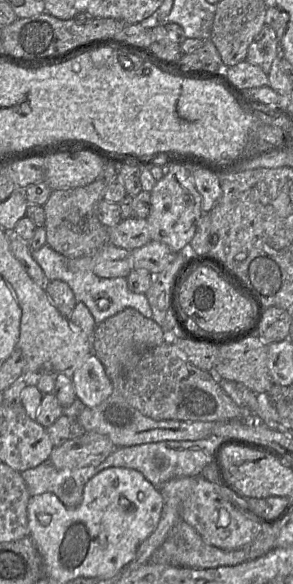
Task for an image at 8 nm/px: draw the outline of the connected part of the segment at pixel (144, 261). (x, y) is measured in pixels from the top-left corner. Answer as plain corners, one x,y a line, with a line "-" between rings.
150,241
148,244
131,252
133,270
145,269
153,276
166,269
176,258
167,245
158,241

